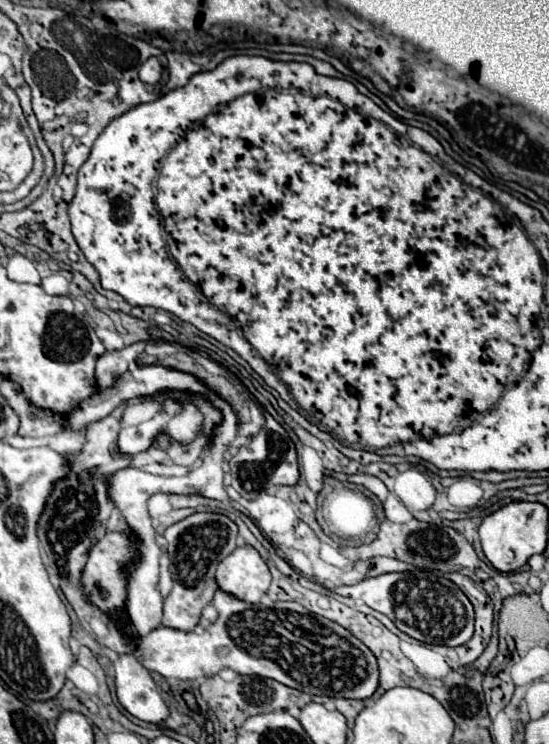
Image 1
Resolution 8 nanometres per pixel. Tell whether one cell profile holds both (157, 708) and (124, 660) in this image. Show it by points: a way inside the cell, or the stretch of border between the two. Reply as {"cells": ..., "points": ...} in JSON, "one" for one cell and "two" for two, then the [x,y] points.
{"cells":"one","points":[[138,683]]}

